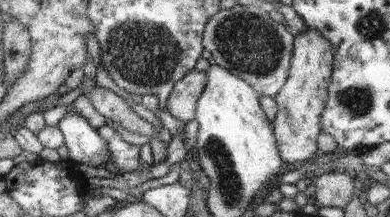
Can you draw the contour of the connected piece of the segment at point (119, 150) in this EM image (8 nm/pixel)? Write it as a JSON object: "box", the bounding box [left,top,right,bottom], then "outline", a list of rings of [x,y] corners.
{"box":[97,124,140,175],"outline":[[[105,124],[97,129],[102,139],[106,142],[108,151],[110,152],[111,162],[119,165],[120,170],[117,175],[130,173],[137,170],[140,166],[139,147],[133,144],[126,144],[116,129]]]}

